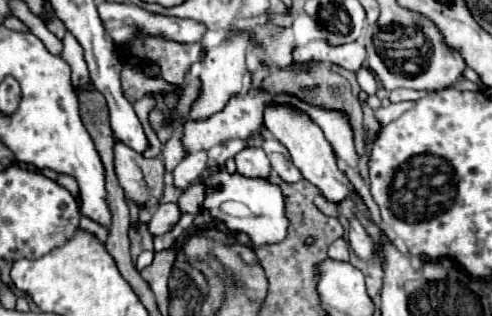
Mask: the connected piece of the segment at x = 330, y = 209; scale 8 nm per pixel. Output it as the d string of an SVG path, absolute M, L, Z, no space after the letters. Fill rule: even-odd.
M317 197L315 199L315 205L325 213L325 215L331 215L331 217L337 217L337 213L339 213L339 205L335 205L335 203L331 203L331 201L327 201L325 197Z

